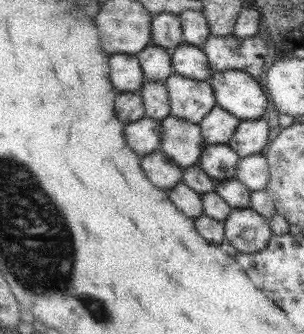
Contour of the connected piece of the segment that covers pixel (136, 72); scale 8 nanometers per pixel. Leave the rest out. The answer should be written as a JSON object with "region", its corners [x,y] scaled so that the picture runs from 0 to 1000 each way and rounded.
{"region":[[[362,162],[355,198],[362,246],[391,275],[457,275],[480,243],[447,165]]]}

